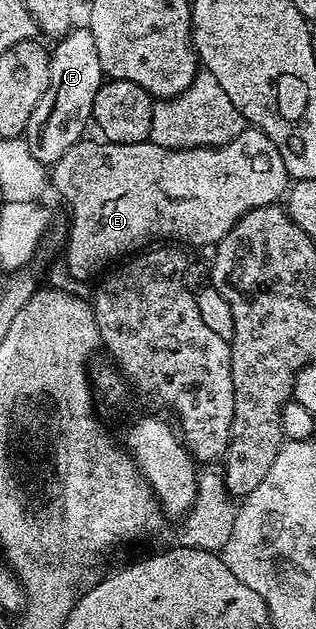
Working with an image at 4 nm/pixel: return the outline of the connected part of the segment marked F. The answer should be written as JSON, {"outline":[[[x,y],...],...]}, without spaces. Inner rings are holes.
{"outline":[[[86,25],[73,26],[71,31],[55,40],[56,48],[51,48],[48,64],[50,77],[46,93],[34,105],[30,121],[26,125],[22,138],[30,147],[30,154],[40,163],[56,163],[75,143],[85,138],[84,130],[92,123],[94,97],[106,81],[102,65],[98,61],[98,49],[94,46],[94,37]]]}

